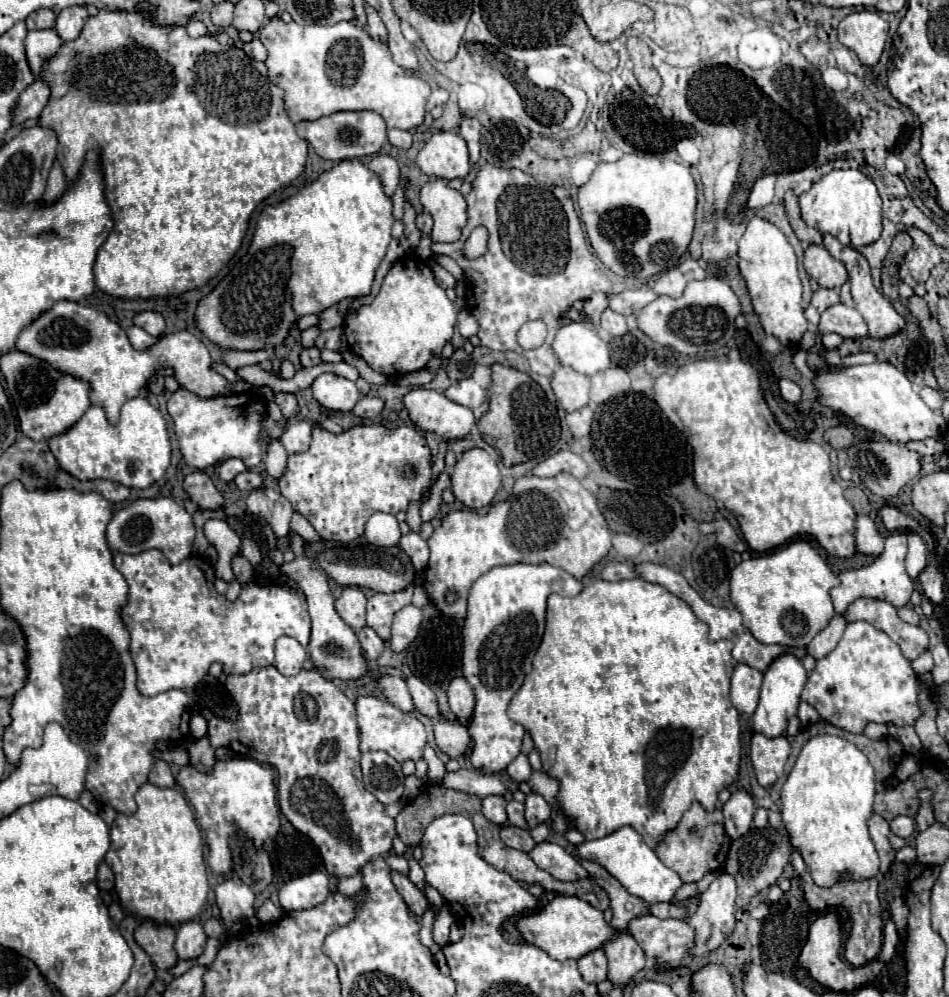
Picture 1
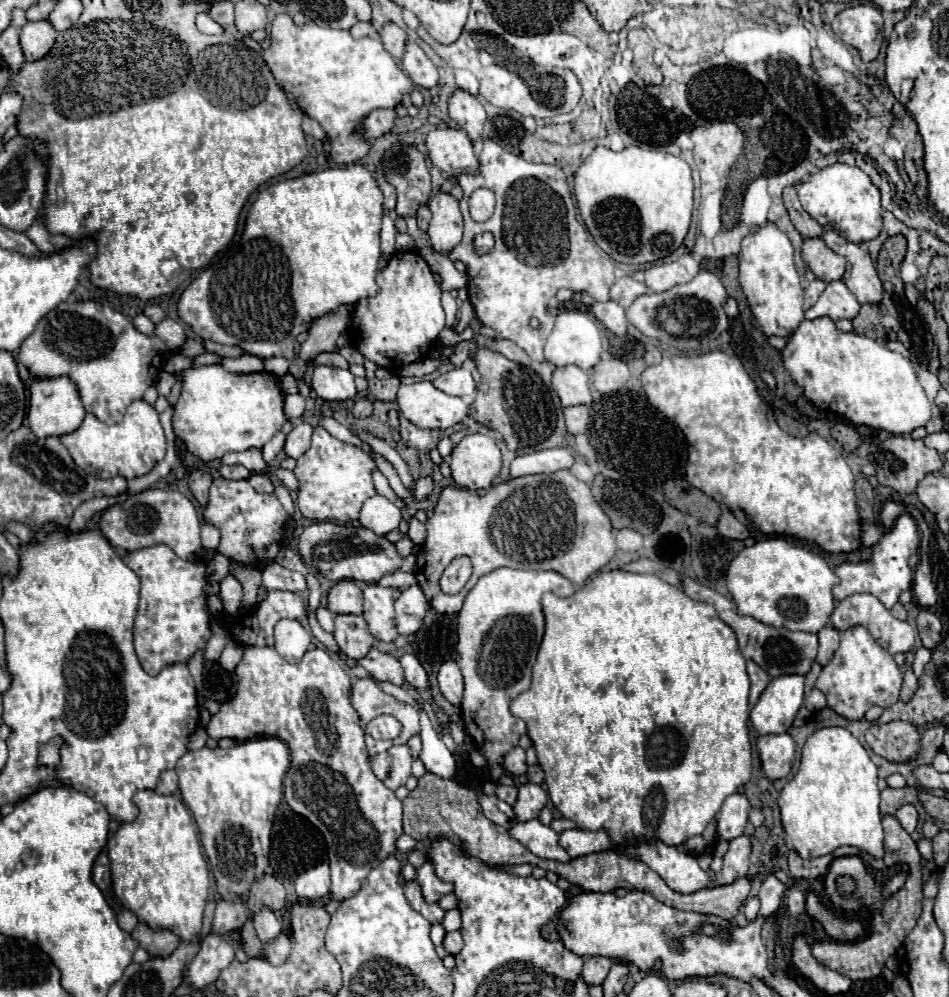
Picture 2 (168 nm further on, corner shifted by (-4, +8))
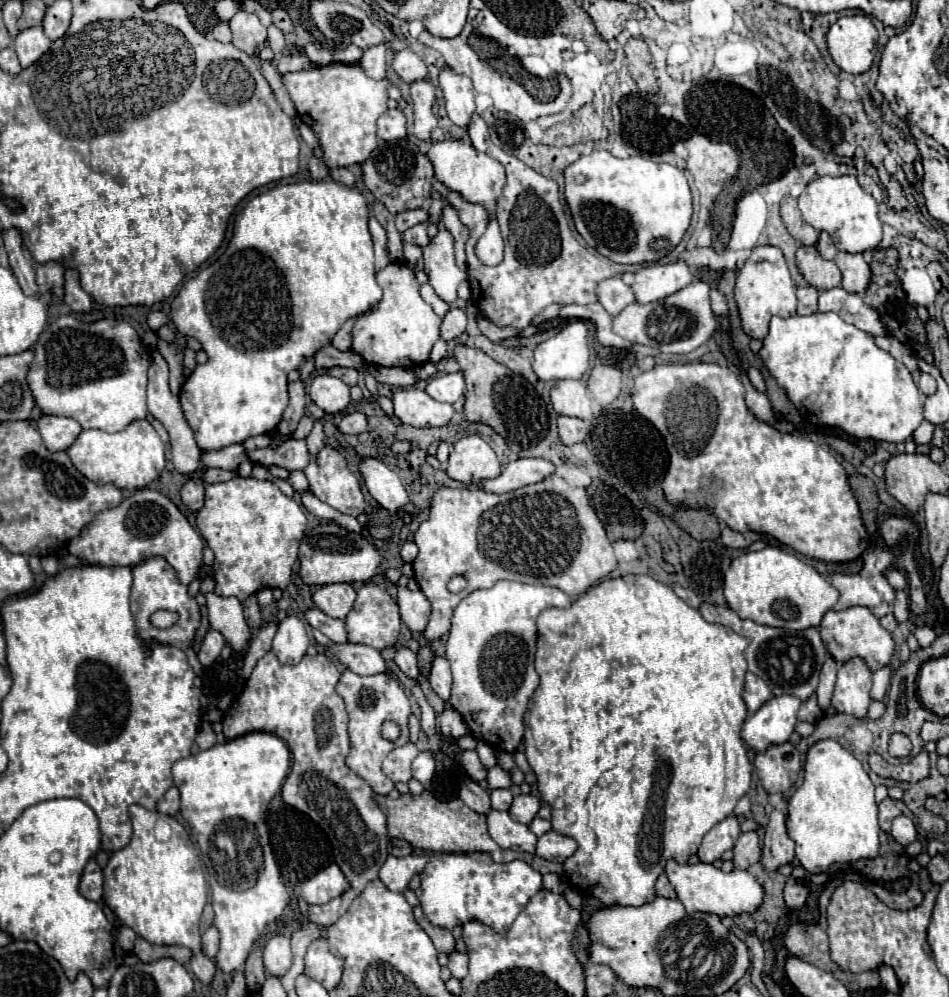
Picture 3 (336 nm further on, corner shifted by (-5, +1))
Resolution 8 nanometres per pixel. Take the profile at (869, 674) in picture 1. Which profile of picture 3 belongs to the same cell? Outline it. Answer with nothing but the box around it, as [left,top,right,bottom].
[832,659,872,717]

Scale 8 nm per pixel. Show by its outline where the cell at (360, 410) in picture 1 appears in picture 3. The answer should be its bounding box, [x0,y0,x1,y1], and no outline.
[338,411,366,435]

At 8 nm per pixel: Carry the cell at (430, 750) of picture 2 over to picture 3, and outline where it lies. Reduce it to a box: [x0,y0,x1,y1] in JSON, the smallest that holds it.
[412,751,436,785]

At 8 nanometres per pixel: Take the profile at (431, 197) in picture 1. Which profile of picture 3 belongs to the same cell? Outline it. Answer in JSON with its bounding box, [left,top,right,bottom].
[422,231,466,303]

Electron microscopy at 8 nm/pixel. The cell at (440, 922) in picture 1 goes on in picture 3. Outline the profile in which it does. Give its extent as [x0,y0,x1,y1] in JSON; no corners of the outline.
[448,951,468,981]

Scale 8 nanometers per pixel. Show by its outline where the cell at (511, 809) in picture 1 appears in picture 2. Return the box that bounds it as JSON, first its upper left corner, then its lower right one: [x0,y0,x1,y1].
[495,784,517,806]

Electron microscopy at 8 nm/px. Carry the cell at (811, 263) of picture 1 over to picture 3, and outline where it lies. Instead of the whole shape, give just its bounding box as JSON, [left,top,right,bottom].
[796,247,842,291]

